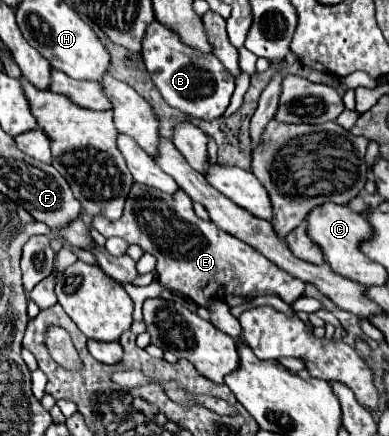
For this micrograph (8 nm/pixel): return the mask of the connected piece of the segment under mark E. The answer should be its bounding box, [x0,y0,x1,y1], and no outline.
[92,183,304,305]

